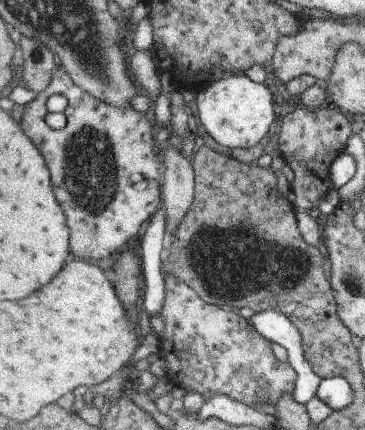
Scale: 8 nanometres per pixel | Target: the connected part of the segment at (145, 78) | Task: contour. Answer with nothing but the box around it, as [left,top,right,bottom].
[128,50,160,101]

